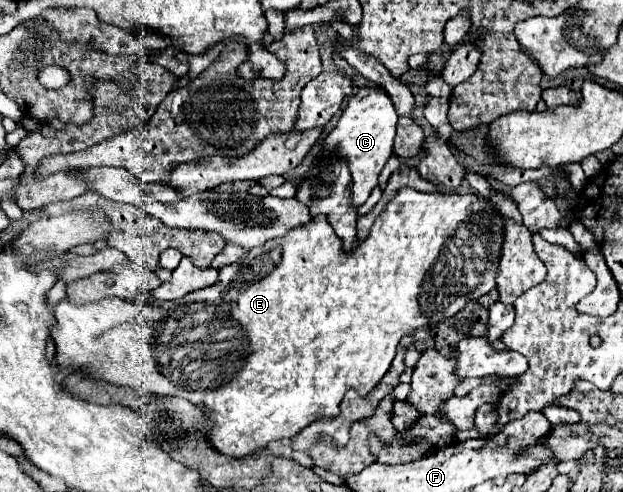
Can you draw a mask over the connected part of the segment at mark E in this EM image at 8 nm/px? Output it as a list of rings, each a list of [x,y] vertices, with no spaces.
[[[403,187],[395,199],[385,207],[385,211],[375,221],[369,237],[363,241],[363,245],[357,245],[351,253],[341,251],[341,239],[333,233],[331,225],[327,223],[327,217],[315,217],[307,225],[301,225],[299,229],[291,229],[283,239],[271,239],[263,249],[257,253],[257,249],[251,249],[239,263],[231,263],[219,269],[219,279],[215,285],[205,287],[201,291],[189,293],[183,299],[171,301],[171,303],[147,303],[139,307],[137,303],[123,301],[123,299],[101,299],[99,303],[87,303],[87,305],[75,305],[69,301],[61,301],[55,307],[55,317],[50,334],[55,343],[55,363],[59,369],[71,369],[71,371],[83,371],[93,379],[101,379],[119,387],[131,387],[141,395],[151,397],[153,401],[159,397],[183,397],[189,403],[197,405],[209,421],[213,421],[213,427],[207,435],[207,441],[211,447],[215,447],[219,453],[225,453],[229,457],[247,457],[257,453],[261,447],[267,447],[269,441],[275,439],[291,439],[301,429],[311,425],[313,421],[327,417],[333,419],[339,413],[339,403],[343,395],[349,389],[355,389],[361,397],[367,397],[367,393],[381,381],[381,377],[391,367],[391,361],[395,357],[395,349],[403,335],[415,333],[419,327],[437,325],[447,317],[453,317],[459,309],[467,305],[467,301],[479,299],[481,295],[489,293],[495,287],[495,277],[499,269],[499,257],[501,257],[501,243],[503,243],[503,225],[501,225],[501,213],[497,211],[495,203],[489,199],[477,199],[475,195],[441,195],[441,193],[421,193],[409,187]]]

